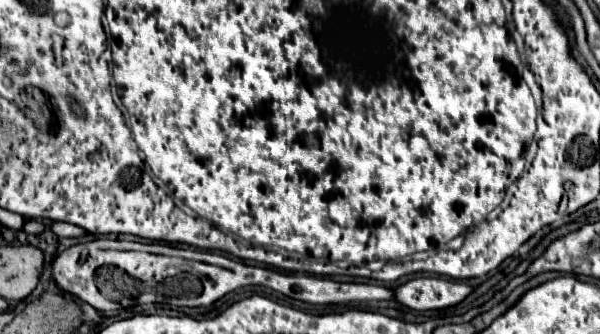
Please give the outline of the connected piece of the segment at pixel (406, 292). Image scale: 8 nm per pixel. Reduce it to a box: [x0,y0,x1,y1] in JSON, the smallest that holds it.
[393,278,473,310]

